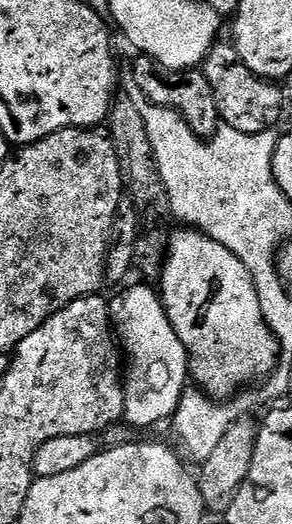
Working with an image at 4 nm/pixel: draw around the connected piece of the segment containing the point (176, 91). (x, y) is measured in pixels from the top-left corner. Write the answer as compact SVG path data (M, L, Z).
M142 53L134 56L133 68L135 70L134 90L143 94L142 98L148 103L155 103L158 107L173 109L202 139L212 139L219 132L221 120L217 101L213 97L213 85L204 77L202 70L170 71L162 67L156 59L151 59Z

